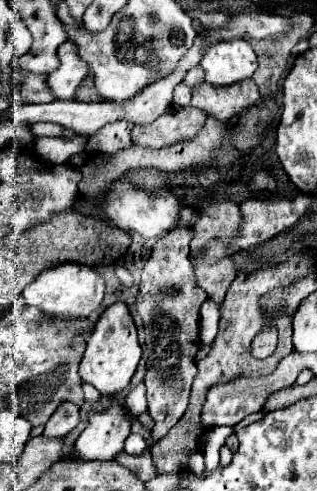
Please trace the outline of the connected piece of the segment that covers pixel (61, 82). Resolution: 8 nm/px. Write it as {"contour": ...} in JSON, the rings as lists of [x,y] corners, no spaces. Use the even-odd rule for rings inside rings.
{"contour":[[[69,41],[59,45],[57,57],[61,65],[47,75],[47,85],[55,99],[73,99],[77,85],[83,81],[85,75],[89,75],[89,69],[87,65],[83,65],[83,61],[79,61],[79,55]]]}

